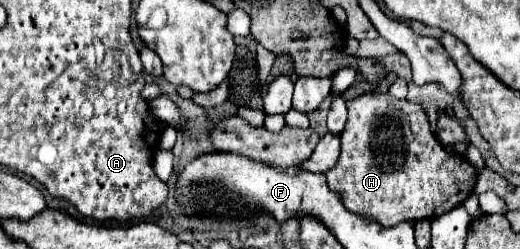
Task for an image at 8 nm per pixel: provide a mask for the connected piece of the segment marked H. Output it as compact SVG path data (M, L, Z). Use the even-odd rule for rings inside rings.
M368 92L350 102L348 122L340 134L342 154L338 164L326 174L328 186L342 194L350 212L372 216L378 224L392 228L402 220L432 220L452 208L460 206L476 188L480 170L466 160L466 156L450 154L434 136L428 124L428 116L420 104L410 100L396 100L390 94Z

